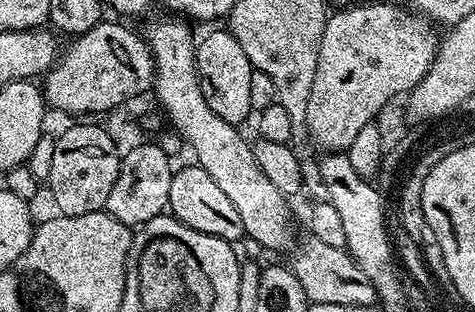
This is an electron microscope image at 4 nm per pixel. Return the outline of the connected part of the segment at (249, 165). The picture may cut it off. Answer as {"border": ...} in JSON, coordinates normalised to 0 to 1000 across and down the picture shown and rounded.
{"border":[[[364,64],[373,67],[318,67],[309,80],[309,106],[305,103],[309,147],[318,154],[326,192],[324,321],[333,346],[337,337],[352,359],[352,375],[360,385],[358,410],[381,436],[396,481],[402,474],[411,487],[408,513],[425,542],[440,548],[440,574],[448,574],[448,587],[457,587],[457,599],[465,599],[472,625],[486,641],[499,689],[507,689],[514,750],[562,798],[596,798],[613,772],[613,670],[604,660],[606,635],[583,612],[583,599],[575,599],[575,583],[558,564],[558,548],[549,548],[535,474],[524,452],[520,465],[518,446],[503,429],[505,417],[474,394],[465,369],[448,369],[448,356],[440,356],[440,330],[432,330],[423,304],[423,266],[411,212],[413,109],[402,109],[404,83],[392,64]]]}

